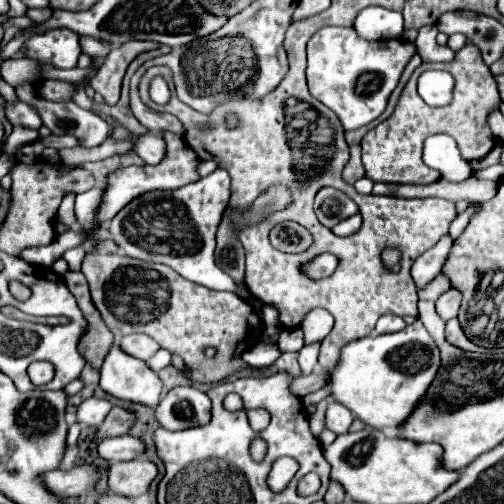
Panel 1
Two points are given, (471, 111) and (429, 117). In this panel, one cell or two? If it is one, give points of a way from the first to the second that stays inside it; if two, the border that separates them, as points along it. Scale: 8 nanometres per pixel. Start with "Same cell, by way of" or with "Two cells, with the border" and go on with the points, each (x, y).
Same cell, by way of (466, 118), (434, 123)

